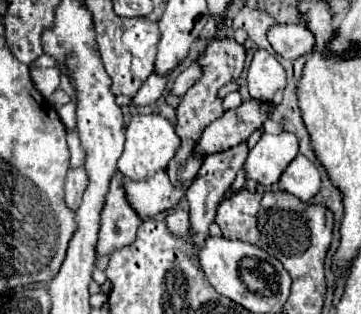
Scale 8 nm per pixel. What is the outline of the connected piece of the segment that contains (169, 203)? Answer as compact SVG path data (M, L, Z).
M157 171L145 181L125 183L129 205L137 211L139 217L155 217L161 211L173 209L185 195L187 187L189 183L185 183L185 187L173 187L165 171Z

